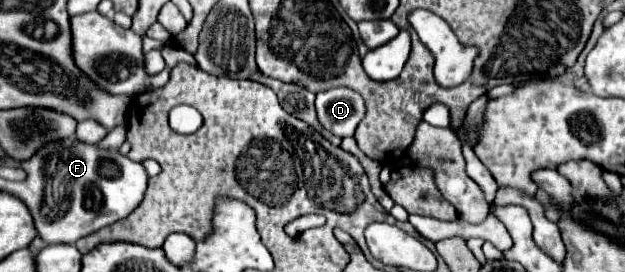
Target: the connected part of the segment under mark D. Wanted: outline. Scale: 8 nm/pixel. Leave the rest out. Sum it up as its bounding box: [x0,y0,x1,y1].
[316,87,366,137]

